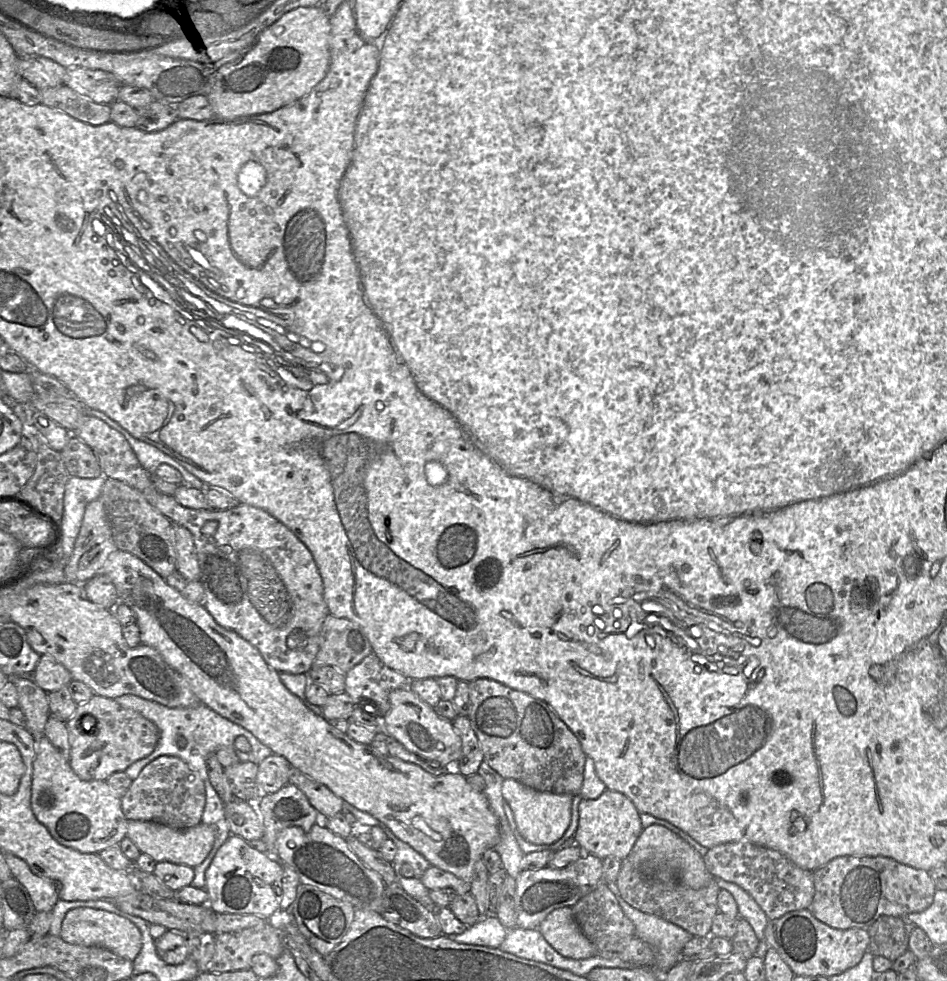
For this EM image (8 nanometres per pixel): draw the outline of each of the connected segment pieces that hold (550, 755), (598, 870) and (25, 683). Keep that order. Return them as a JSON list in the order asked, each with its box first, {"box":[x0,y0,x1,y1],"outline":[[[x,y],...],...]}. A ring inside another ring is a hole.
[{"box":[469,678,587,795],"outline":[[[478,678],[469,682],[469,695],[471,700],[471,712],[469,714],[469,720],[478,737],[483,755],[484,761],[489,766],[499,773],[504,779],[514,779],[521,784],[544,792],[550,792],[555,794],[571,794],[577,795],[582,787],[584,778],[584,765],[587,755],[582,750],[580,741],[575,734],[567,727],[567,725],[557,716],[554,710],[545,701],[535,698],[525,692],[512,689],[498,681],[487,678]]]},{"box":[515,854,604,929],"outline":[[[583,854],[571,865],[557,869],[546,866],[540,870],[523,870],[516,878],[515,914],[518,928],[537,929],[552,911],[572,907],[604,883],[602,860],[591,854]]]},{"box":[12,678,50,736],"outline":[[[12,678],[18,693],[18,708],[26,718],[25,728],[34,736],[44,734],[50,716],[48,693],[30,678]]]}]

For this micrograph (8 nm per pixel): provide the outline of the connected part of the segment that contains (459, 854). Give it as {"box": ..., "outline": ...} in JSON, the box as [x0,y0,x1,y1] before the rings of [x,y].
{"box":[98,549,500,883],"outline":[[[120,549],[112,552],[106,560],[101,572],[98,574],[105,574],[111,579],[112,583],[116,587],[118,604],[125,604],[134,612],[137,619],[137,625],[140,629],[141,644],[156,649],[164,661],[185,679],[201,704],[204,704],[222,717],[227,718],[250,731],[260,742],[269,747],[273,754],[284,757],[291,764],[291,766],[297,768],[314,781],[326,786],[336,796],[340,797],[345,802],[354,806],[358,810],[369,813],[374,818],[381,821],[398,839],[407,843],[414,850],[420,853],[431,864],[431,866],[449,872],[465,882],[469,883],[471,881],[476,862],[482,859],[484,853],[488,849],[495,849],[495,846],[499,842],[500,830],[498,819],[491,810],[484,792],[474,790],[469,784],[467,777],[463,776],[461,773],[449,773],[433,776],[416,764],[405,762],[397,757],[391,757],[390,755],[383,756],[370,745],[358,743],[351,739],[346,733],[336,730],[331,726],[328,720],[326,720],[323,716],[316,715],[313,711],[307,708],[297,696],[287,689],[279,678],[279,672],[274,670],[265,662],[258,649],[239,636],[236,632],[227,630],[220,626],[205,607],[186,599],[182,592],[179,592],[175,588],[169,586],[164,578],[146,565],[141,559],[131,553]]]}

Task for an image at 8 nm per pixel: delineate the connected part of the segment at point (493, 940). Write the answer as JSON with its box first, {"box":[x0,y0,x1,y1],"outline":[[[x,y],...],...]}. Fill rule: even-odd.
{"box":[447,914,507,948],"outline":[[[495,914],[482,917],[475,925],[470,926],[462,934],[447,936],[462,944],[499,948],[507,935],[507,929]]]}

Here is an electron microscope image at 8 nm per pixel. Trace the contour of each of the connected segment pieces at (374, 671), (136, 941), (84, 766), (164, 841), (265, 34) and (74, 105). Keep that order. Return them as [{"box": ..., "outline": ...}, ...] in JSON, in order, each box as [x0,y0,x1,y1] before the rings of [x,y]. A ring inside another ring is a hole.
[{"box":[345,652,409,717],"outline":[[[373,652],[346,673],[345,692],[359,703],[373,703],[384,717],[390,710],[389,694],[409,687],[409,679],[387,667]]]},{"box":[60,907,142,962],"outline":[[[80,907],[69,910],[62,923],[60,938],[73,945],[107,949],[132,962],[142,949],[141,932],[131,921],[111,912],[93,908]]]},{"box":[66,695,159,780],"outline":[[[100,695],[77,705],[73,716],[66,721],[70,744],[70,766],[82,780],[107,780],[115,772],[123,772],[135,761],[147,757],[159,740],[157,726],[138,712],[122,707],[116,700]]]},{"box":[127,820,215,868],"outline":[[[128,820],[127,837],[141,853],[147,854],[156,862],[171,862],[195,868],[206,859],[213,848],[215,831],[204,823],[188,829],[176,830],[153,821]]]},{"box":[201,6,331,119],"outline":[[[314,6],[314,7],[299,7],[296,8],[292,11],[289,11],[288,13],[284,14],[278,21],[276,21],[274,24],[272,24],[270,27],[268,27],[267,29],[265,29],[257,38],[256,42],[247,50],[247,53],[244,54],[240,59],[231,62],[229,64],[225,64],[221,67],[219,67],[217,70],[214,71],[214,73],[212,74],[211,78],[210,78],[210,82],[208,84],[208,90],[206,94],[201,94],[201,95],[206,95],[215,114],[215,118],[218,119],[239,119],[239,118],[245,118],[245,117],[250,117],[250,116],[257,116],[257,115],[263,115],[263,114],[267,114],[267,113],[272,113],[274,111],[277,111],[278,109],[281,109],[285,106],[291,105],[294,102],[298,101],[299,99],[301,99],[302,97],[304,97],[305,95],[307,95],[308,93],[311,92],[311,90],[318,84],[320,83],[327,75],[328,70],[330,68],[330,63],[331,63],[331,54],[330,54],[330,18],[327,14],[325,14],[324,11],[322,11],[321,8],[319,8],[318,6]]]},{"box":[39,85,111,126],"outline":[[[66,85],[39,91],[41,104],[60,110],[77,120],[93,126],[101,126],[111,121],[110,104],[96,103]]]}]

